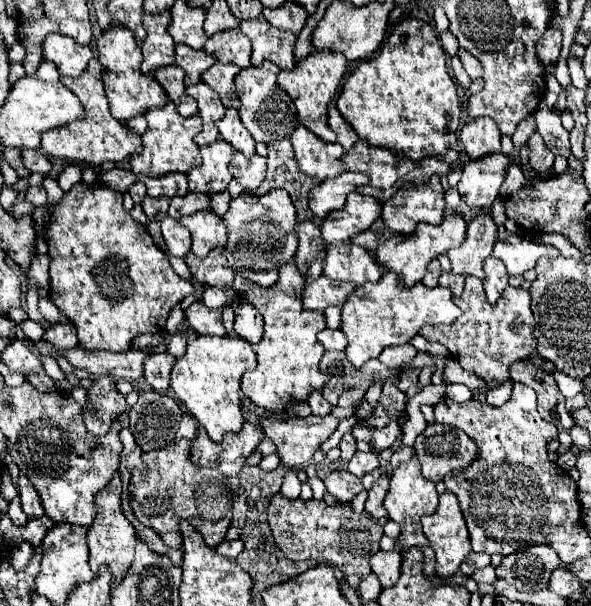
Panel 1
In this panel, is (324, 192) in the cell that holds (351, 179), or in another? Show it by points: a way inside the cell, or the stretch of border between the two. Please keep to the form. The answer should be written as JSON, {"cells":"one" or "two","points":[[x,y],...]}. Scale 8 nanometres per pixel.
{"cells":"one","points":[[338,184]]}

